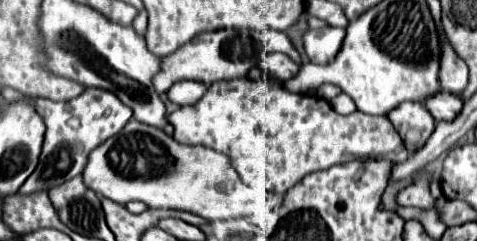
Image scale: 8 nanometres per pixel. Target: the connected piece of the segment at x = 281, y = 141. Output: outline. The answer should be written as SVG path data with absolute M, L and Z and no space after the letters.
M261 77L257 81L231 79L211 83L203 99L193 105L179 107L167 117L167 121L175 127L173 137L177 143L205 145L231 159L239 179L247 185L247 204L256 206L261 216L277 209L278 205L273 207L273 193L283 197L285 191L309 173L323 171L357 157L383 157L395 163L409 157L409 151L389 119L363 115L361 111L339 115L325 99L307 93L291 93L283 83L275 79L269 81L269 77Z

